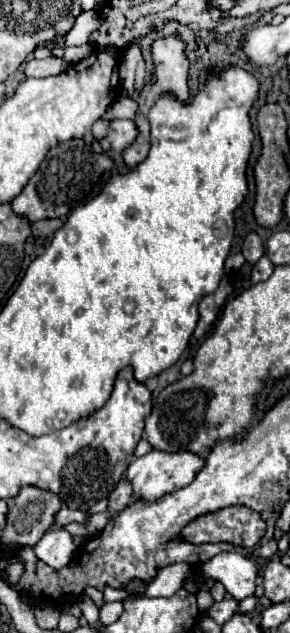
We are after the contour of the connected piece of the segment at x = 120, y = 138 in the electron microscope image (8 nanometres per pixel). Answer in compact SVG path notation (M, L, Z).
M113 120L107 130L107 140L115 152L123 152L131 140L135 140L135 122L133 120Z

